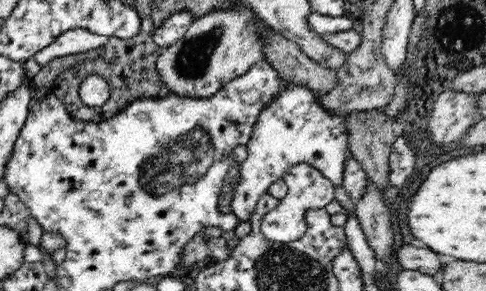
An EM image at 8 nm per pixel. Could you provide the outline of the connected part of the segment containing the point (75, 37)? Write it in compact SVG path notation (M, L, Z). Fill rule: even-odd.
M78 28L59 35L54 43L35 53L34 58L40 67L44 67L53 59L95 50L104 47L108 42L109 38L106 36Z

